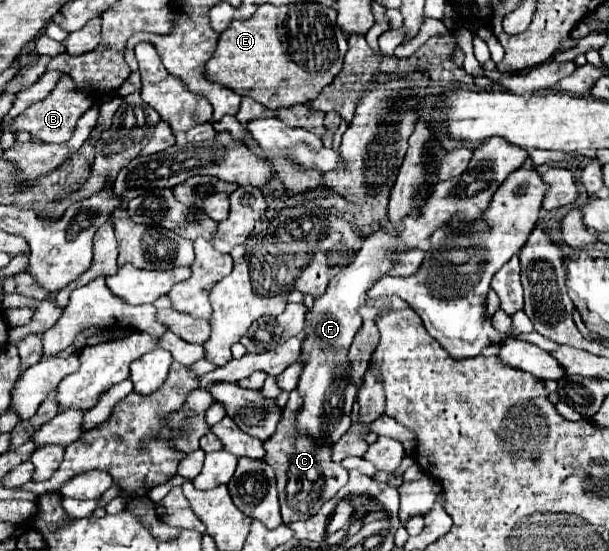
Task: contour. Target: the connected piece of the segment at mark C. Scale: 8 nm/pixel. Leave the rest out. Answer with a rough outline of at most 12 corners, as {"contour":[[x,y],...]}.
{"contour":[[298,389],[264,441],[284,525],[306,521],[348,481],[332,445],[296,431]]}

